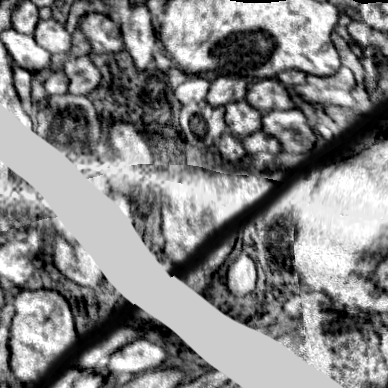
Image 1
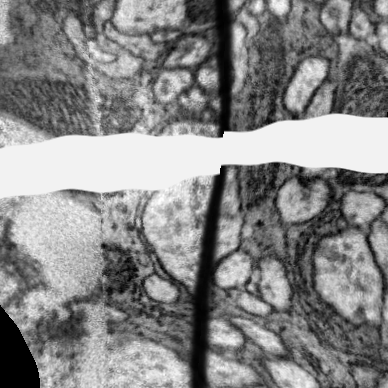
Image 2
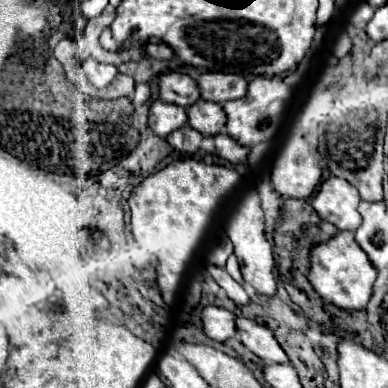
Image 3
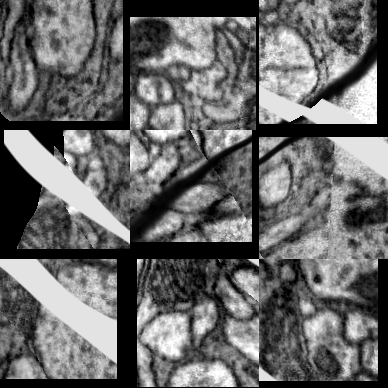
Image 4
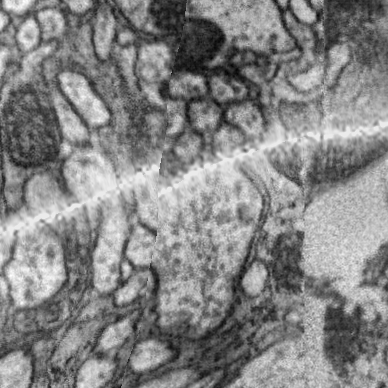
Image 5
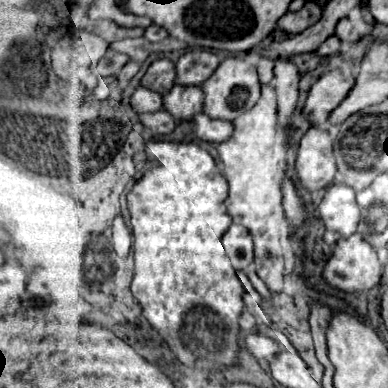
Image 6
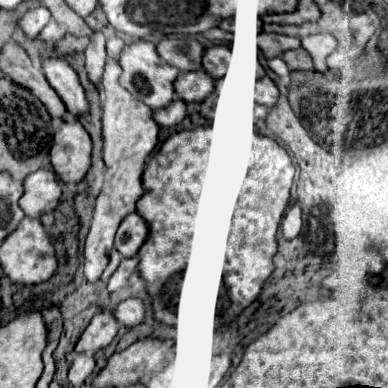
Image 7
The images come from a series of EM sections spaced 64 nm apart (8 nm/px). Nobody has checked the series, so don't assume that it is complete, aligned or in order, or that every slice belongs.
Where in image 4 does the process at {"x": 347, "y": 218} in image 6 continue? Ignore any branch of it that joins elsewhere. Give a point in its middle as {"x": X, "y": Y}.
{"x": 167, "y": 334}

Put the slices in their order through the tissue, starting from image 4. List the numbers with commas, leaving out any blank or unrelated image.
4, 1, 2, 5, 3, 7, 6

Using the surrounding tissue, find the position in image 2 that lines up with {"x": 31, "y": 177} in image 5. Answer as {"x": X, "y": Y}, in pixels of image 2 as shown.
{"x": 367, "y": 194}

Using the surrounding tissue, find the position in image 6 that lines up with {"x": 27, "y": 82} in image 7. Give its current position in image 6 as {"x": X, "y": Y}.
{"x": 361, "y": 96}

